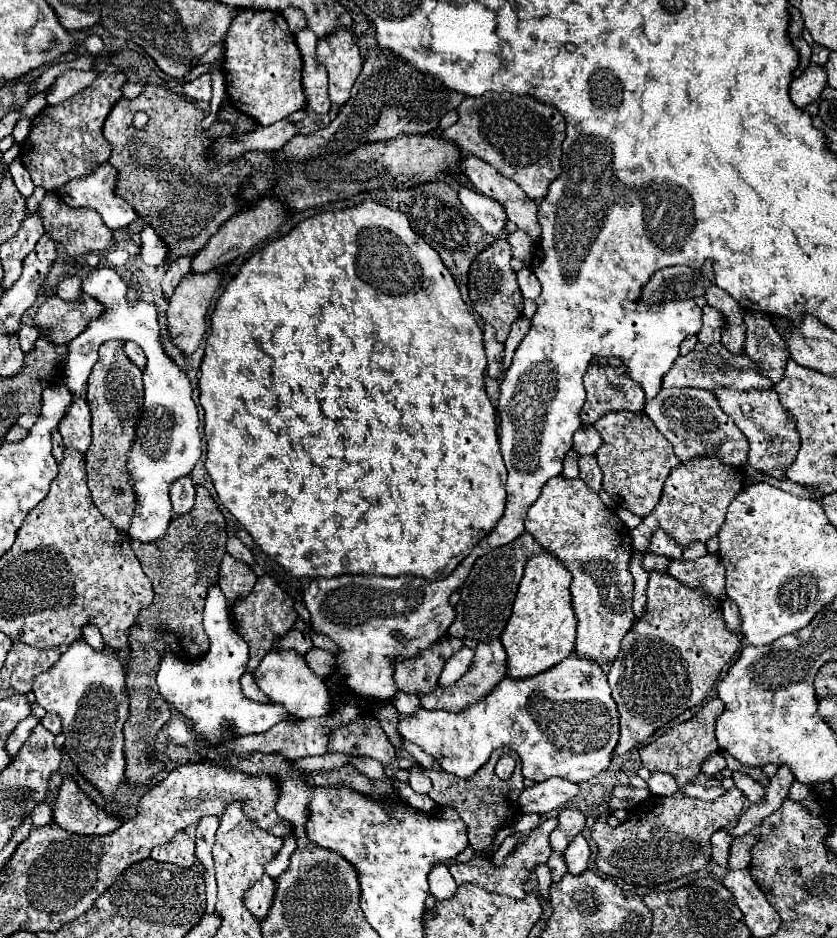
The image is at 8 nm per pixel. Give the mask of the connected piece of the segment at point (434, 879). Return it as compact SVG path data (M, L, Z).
M437 865L429 873L429 889L431 889L431 895L435 897L435 901L445 901L457 891L457 883L453 881L447 865Z

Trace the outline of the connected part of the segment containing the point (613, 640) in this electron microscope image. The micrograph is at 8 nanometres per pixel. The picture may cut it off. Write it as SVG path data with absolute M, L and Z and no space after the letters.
M555 477L547 481L541 497L531 505L525 517L525 527L539 545L559 557L573 575L571 595L579 621L575 653L599 663L613 661L619 653L621 639L635 625L635 615L631 611L633 577L629 559L633 549L629 529L579 477Z

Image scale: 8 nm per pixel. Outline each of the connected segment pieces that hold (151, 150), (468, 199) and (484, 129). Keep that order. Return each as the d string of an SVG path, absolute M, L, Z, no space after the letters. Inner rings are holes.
M147 85L145 91L137 99L133 99L133 103L129 99L119 99L109 111L103 125L103 135L111 145L109 163L113 165L113 169L117 169L115 193L129 201L141 217L149 217L151 227L167 241L171 249L169 261L199 251L235 211L247 205L239 201L235 195L239 191L239 185L247 179L247 175L255 169L269 173L273 165L273 153L247 153L225 167L209 167L205 159L215 137L203 135L205 129L199 125L203 119L205 113L189 101L185 101L181 95L161 89L159 85ZM135 111L145 111L149 115L149 121L143 129L135 129L131 123Z
M459 187L458 198L463 207L469 211L469 215L481 223L485 233L497 235L505 229L507 213L499 201L469 187Z
M485 93L481 97L467 97L457 107L459 121L441 135L453 141L463 155L477 155L493 165L501 175L513 179L529 199L541 203L547 187L561 173L561 143L565 139L563 115L531 97L513 93Z

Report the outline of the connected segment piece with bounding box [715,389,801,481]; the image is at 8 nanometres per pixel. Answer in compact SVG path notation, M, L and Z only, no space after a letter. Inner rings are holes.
M717 389L715 397L717 397L719 405L723 407L723 411L735 421L735 425L749 439L747 465L763 475L785 481L787 469L795 461L801 443L799 443L799 433L795 429L795 421L791 421L791 417L787 417L787 411L781 407L777 393L773 389L769 389L769 391L751 389L747 393L735 393L731 389Z

